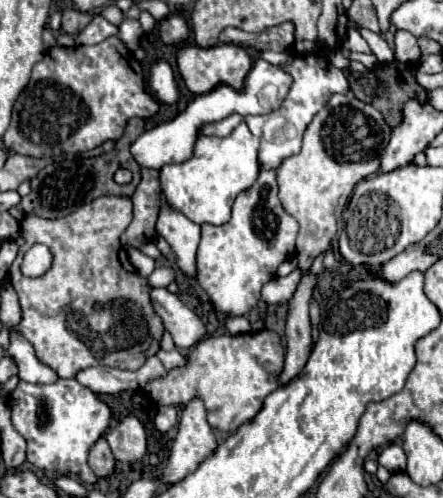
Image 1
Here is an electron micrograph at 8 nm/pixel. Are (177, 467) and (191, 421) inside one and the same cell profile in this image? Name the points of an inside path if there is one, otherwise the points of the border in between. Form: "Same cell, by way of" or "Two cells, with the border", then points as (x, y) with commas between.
Same cell, by way of (181, 444)

